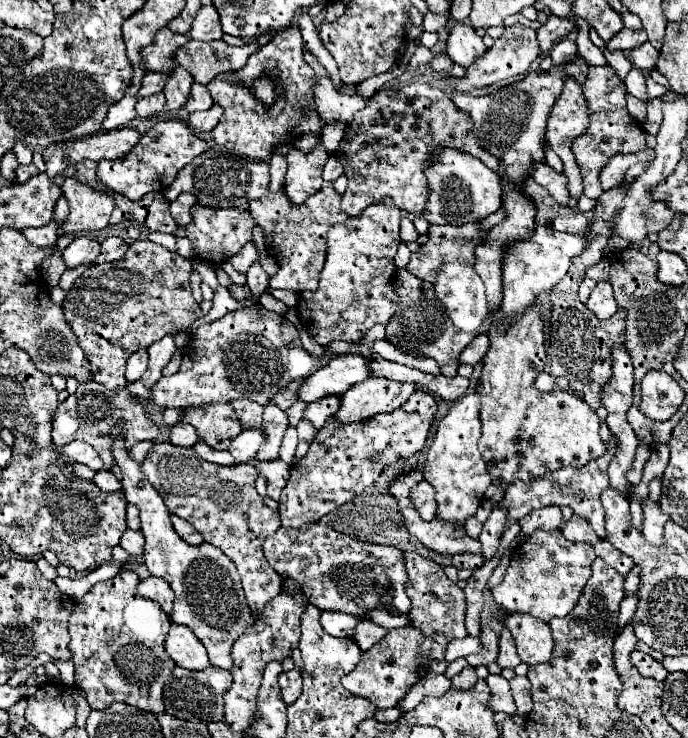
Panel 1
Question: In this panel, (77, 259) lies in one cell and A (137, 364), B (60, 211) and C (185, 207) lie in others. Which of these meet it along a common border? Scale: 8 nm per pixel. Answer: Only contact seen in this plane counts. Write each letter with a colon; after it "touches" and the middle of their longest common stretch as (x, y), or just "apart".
A: apart
B: apart
C: apart

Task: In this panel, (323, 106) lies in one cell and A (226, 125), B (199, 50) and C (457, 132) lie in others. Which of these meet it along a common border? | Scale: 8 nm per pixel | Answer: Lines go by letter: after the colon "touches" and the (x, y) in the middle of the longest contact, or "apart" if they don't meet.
A: touches (314, 102)
B: apart
C: touches (357, 111)

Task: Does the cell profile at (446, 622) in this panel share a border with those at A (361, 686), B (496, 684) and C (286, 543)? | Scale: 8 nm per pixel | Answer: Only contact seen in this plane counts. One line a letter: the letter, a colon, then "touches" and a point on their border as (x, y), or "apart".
A: touches (420, 644)
B: apart
C: touches (406, 581)

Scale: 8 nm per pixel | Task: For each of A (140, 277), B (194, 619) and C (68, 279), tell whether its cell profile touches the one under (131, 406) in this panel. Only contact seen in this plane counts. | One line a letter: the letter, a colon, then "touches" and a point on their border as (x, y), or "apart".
A: touches (105, 385)
B: touches (113, 452)
C: apart

